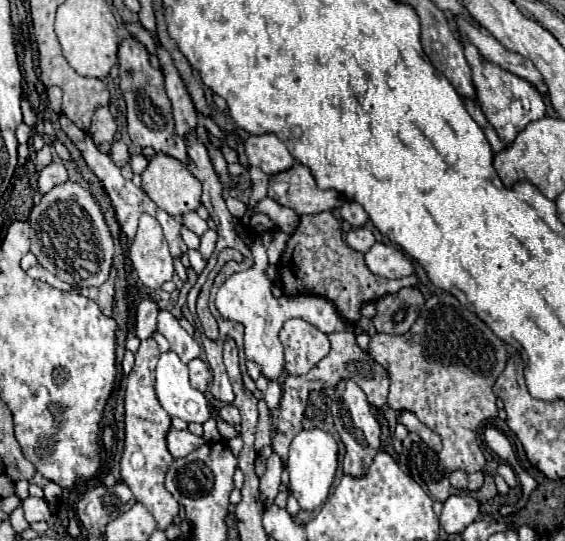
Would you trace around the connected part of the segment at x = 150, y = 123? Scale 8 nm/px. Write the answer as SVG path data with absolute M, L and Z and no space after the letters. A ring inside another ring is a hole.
M125 38L119 44L119 80L127 104L127 132L133 144L141 148L151 146L155 152L163 152L187 162L187 140L175 134L175 120L171 114L171 102L165 94L163 74L159 68L151 66L149 52L135 38Z

